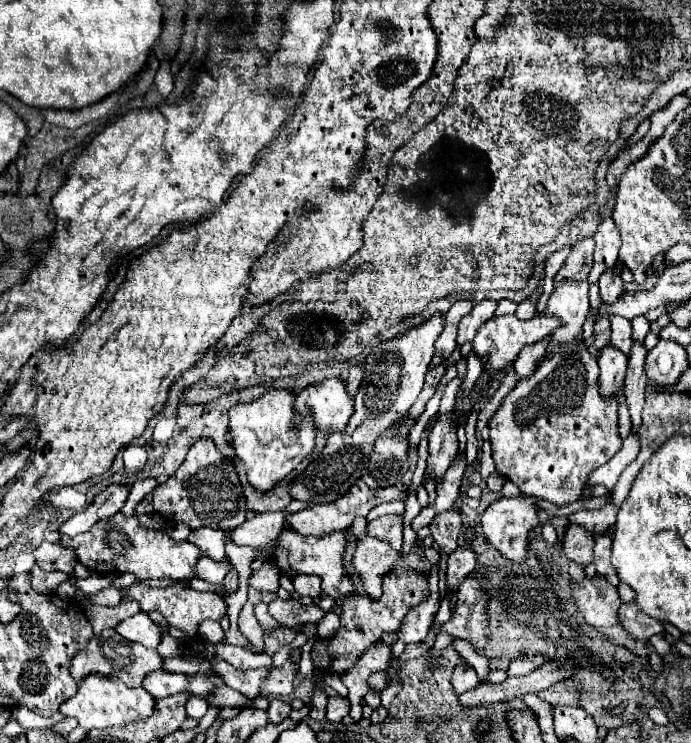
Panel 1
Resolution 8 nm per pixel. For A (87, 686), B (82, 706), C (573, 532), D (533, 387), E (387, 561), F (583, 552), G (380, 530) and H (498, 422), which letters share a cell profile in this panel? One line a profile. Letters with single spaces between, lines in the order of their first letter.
A B
C F
D H
E
G

